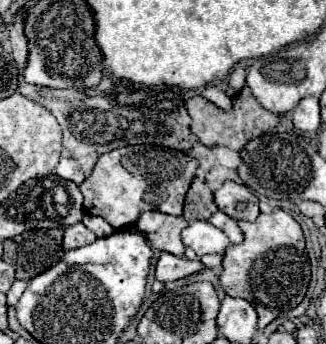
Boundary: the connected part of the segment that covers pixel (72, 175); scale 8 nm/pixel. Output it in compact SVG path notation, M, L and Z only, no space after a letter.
M63 155L63 157L61 157L61 161L59 161L59 165L57 165L55 173L57 173L59 177L63 177L63 179L75 181L77 185L79 185L79 183L83 183L83 179L85 179L85 175L83 175L83 169L81 169L79 161L77 161L77 159L73 159L73 157L69 157L69 155Z

